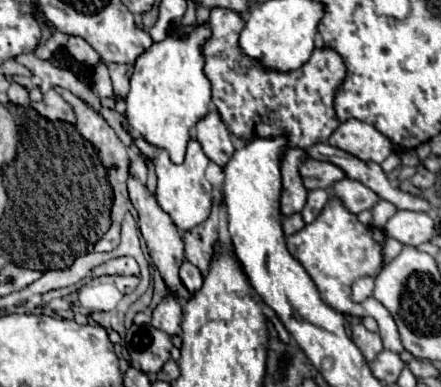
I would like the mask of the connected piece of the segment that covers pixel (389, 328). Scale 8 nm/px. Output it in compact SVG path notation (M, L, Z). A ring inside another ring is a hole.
M332 197L326 203L326 207L322 209L322 213L310 225L304 225L298 233L288 235L286 243L288 243L288 251L304 265L304 269L316 283L320 297L326 305L330 305L334 311L338 311L342 315L352 315L352 317L360 317L360 319L366 315L374 317L378 323L378 329L382 333L382 339L384 339L384 349L402 353L404 347L402 347L398 327L396 327L390 311L374 299L366 299L362 303L354 303L350 299L350 287L356 279L374 277L376 273L380 273L382 239L384 239L384 233L380 229L362 225L358 221L358 217L354 213L350 213L342 205L342 201L338 201L338 197Z

